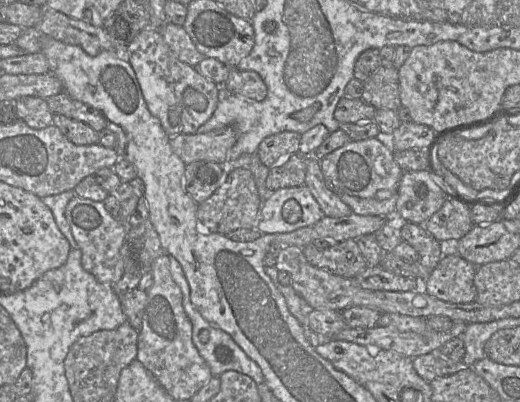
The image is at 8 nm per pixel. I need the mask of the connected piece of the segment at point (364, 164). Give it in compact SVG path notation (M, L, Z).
M383 136L348 141L320 160L325 183L353 213L385 218L395 216L398 199L398 185L403 175L394 160L393 150Z

